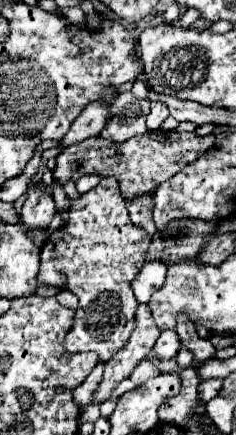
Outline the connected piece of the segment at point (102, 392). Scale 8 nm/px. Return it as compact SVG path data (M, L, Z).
M139 305L135 333L131 333L131 341L123 349L119 349L119 353L111 361L107 361L103 379L97 387L97 391L93 393L91 403L101 405L111 397L113 389L133 373L133 369L139 365L141 359L145 359L149 355L159 333L161 331L157 329L157 325L151 317L149 305Z

